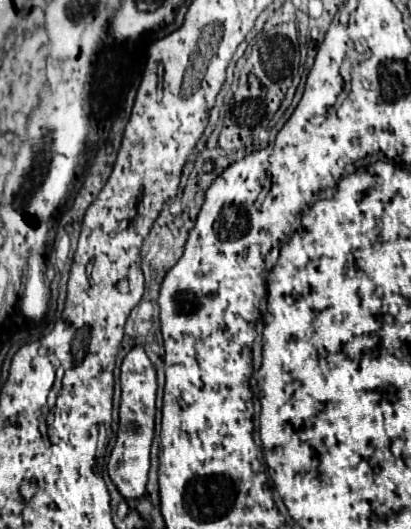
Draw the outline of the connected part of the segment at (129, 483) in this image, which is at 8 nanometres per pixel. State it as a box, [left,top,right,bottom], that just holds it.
[107,347,157,499]

